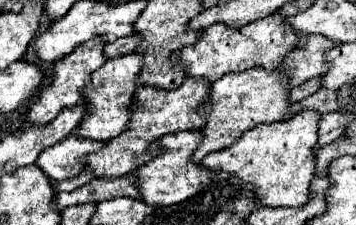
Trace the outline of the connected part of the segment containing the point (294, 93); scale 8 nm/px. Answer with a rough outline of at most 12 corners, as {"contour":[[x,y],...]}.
{"contour":[[319,77],[289,91],[289,103],[313,95],[319,89]]}

